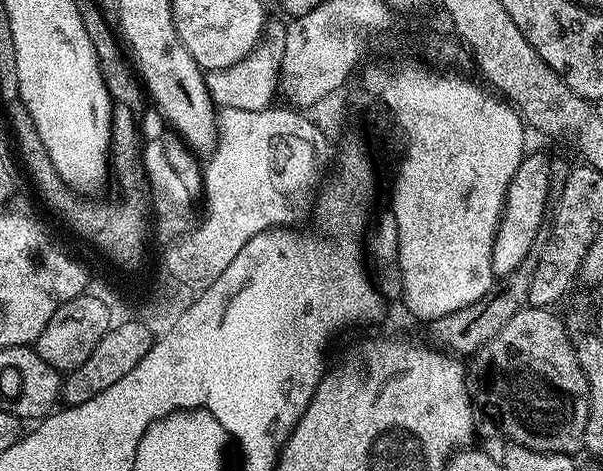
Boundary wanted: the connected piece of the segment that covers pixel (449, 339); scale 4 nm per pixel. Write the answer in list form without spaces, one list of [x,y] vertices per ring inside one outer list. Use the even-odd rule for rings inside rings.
[[[546,212],[539,225],[538,233],[526,252],[525,259],[521,261],[513,272],[497,277],[493,287],[488,290],[486,296],[467,305],[466,308],[448,313],[444,317],[435,318],[430,323],[430,339],[435,345],[446,349],[449,353],[465,356],[473,355],[477,350],[485,349],[492,342],[494,336],[506,326],[507,320],[527,305],[530,290],[530,280],[534,276],[534,270],[538,266],[539,257],[542,256],[542,248],[546,246],[552,231],[552,214]]]

